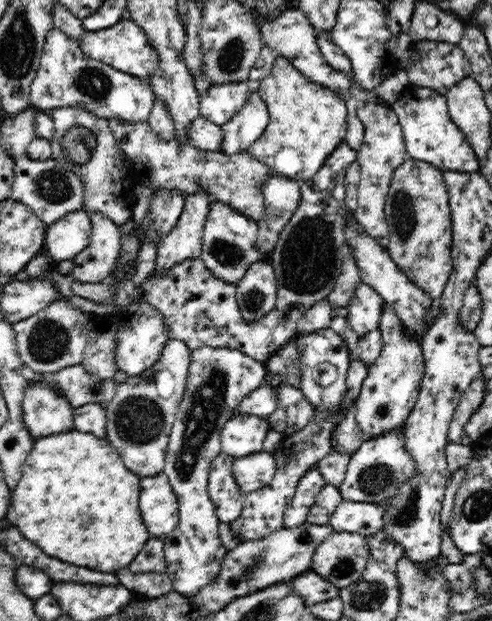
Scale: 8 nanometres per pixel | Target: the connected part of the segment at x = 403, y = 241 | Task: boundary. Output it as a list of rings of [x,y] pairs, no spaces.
[[[407,157],[393,171],[389,190],[385,198],[385,215],[388,224],[388,253],[395,264],[408,276],[408,279],[423,292],[427,293],[434,302],[438,302],[443,289],[448,283],[453,268],[452,249],[452,215],[447,185],[443,181],[443,172],[428,162]]]

